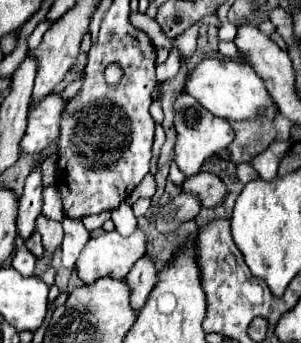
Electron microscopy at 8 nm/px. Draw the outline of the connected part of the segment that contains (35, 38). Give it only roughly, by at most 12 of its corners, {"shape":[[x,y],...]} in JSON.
{"shape":[[48,20],[37,25],[28,38],[28,48],[35,49],[43,34],[52,26]]}

